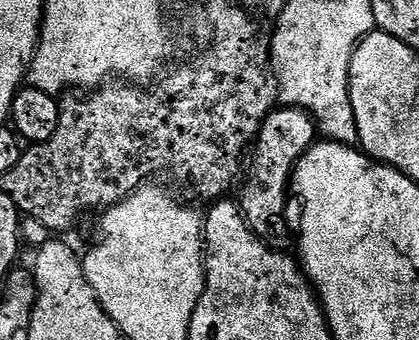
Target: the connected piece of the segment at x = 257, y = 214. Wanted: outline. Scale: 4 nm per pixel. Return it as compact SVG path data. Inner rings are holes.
M277 108L260 129L260 134L256 137L256 141L250 150L250 165L246 170L246 177L242 182L242 189L239 191L238 205L240 211L244 214L244 219L248 221L248 227L255 232L256 235L271 250L289 249L288 245L293 245L294 230L288 227L288 218L284 213L288 210L288 194L290 195L290 183L292 173L296 171L296 166L300 162L300 158L307 153L308 149L314 145L318 138L318 127L315 118L304 110L293 108Z

